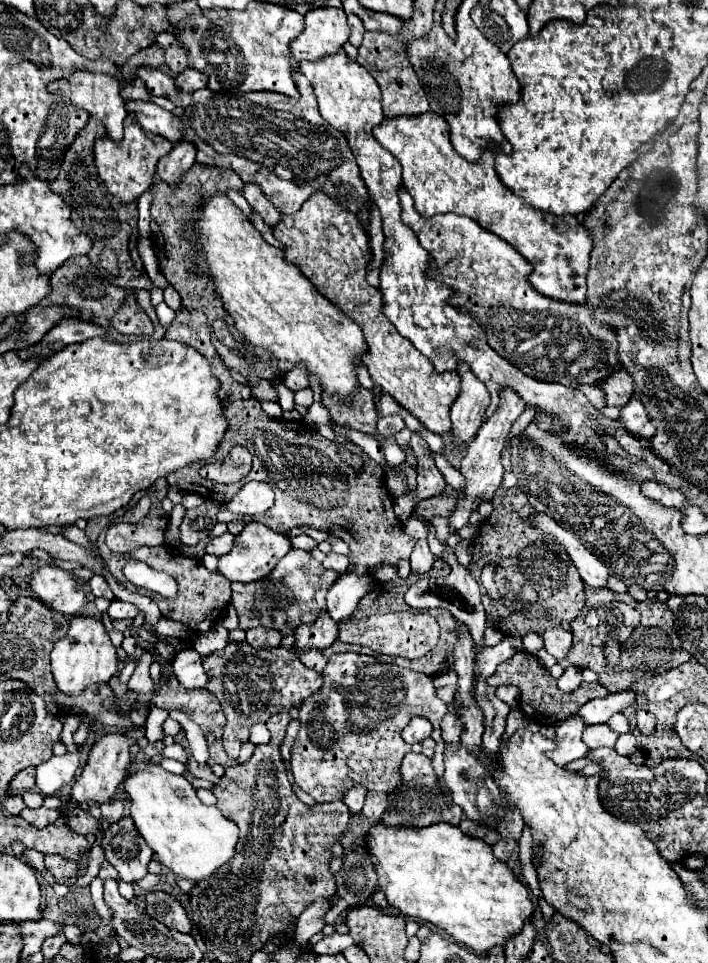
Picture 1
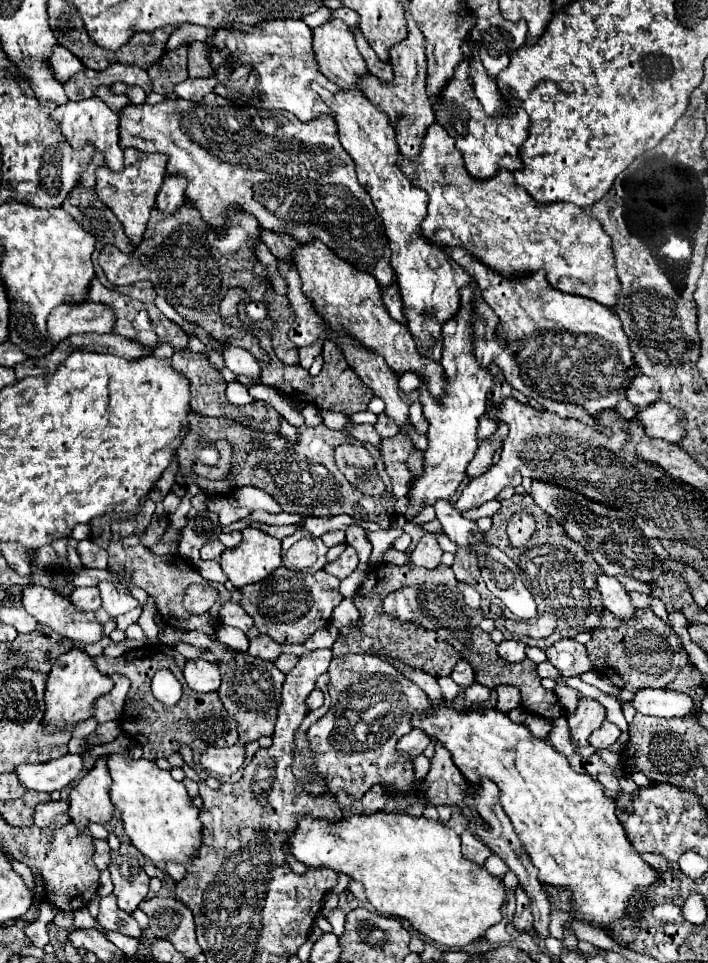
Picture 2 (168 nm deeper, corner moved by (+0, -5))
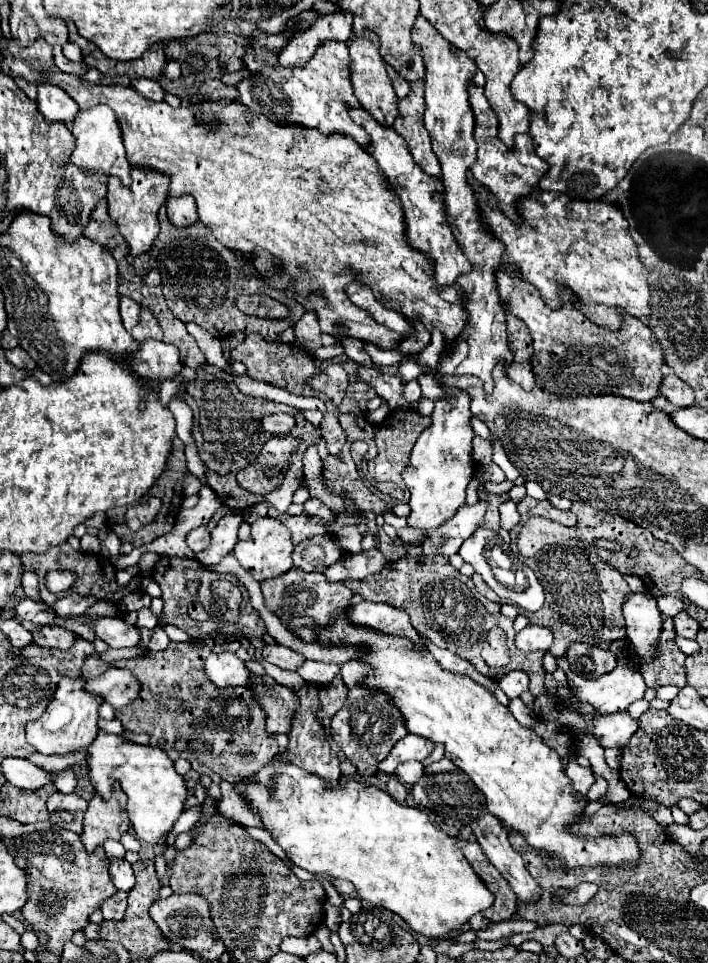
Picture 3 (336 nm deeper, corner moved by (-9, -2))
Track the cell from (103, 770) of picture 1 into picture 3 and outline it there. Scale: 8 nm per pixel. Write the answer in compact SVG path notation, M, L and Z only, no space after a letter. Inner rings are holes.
M113 785L111 799L103 799L99 793L93 793L89 807L85 811L81 841L91 853L97 845L103 845L105 839L117 839L129 827L125 813L125 793L119 785Z

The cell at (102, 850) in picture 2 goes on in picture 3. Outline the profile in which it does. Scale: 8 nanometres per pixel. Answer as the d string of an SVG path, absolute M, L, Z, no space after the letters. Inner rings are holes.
M117 857L109 859L109 873L115 887L121 891L129 891L135 885L135 875L131 871L131 865L125 859L117 859Z

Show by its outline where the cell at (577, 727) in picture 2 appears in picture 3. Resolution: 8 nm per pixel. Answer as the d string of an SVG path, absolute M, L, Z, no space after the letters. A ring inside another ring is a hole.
M559 657L559 659L557 659L557 665L567 673L571 691L573 691L581 701L587 701L587 703L595 709L595 715L609 715L609 713L625 711L633 701L643 699L645 689L647 689L647 687L645 687L645 681L643 681L643 677L641 677L641 673L639 673L639 669L637 669L637 665L635 665L633 661L629 661L629 659L619 659L617 667L615 667L611 673L605 673L605 675L601 675L599 679L593 679L593 681L583 679L583 677L579 677L577 673L573 673L573 671L569 669L569 663L567 663L565 657Z

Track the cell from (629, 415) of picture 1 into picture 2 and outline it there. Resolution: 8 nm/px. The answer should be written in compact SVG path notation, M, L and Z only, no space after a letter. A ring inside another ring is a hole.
M658 402L638 412L638 420L644 424L648 436L664 438L668 442L680 442L686 436L686 426L682 424L684 412L666 404Z

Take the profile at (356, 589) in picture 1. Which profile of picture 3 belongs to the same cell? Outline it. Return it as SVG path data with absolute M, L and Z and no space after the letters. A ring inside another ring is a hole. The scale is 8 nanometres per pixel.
M361 601L357 605L351 605L347 609L347 619L357 625L357 627L369 627L385 635L393 637L405 637L413 643L413 649L419 653L427 653L427 643L419 637L419 633L413 629L409 623L409 617L403 609L395 609L385 603L371 603L371 601Z

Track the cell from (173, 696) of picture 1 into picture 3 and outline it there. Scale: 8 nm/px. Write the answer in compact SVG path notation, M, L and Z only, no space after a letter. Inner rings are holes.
M170 642L165 651L145 651L133 659L119 659L115 663L107 663L93 653L83 663L83 677L97 677L109 665L133 671L143 687L133 703L115 711L115 717L121 719L123 727L133 733L147 733L151 737L151 745L165 751L169 757L171 745L183 741L179 755L187 755L187 751L199 753L197 757L205 761L221 779L233 783L233 777L237 775L233 769L233 757L249 751L255 755L253 761L261 769L273 759L273 755L279 753L279 749L275 737L265 731L263 711L245 687L219 689L205 677L203 661L211 650L209 646Z

